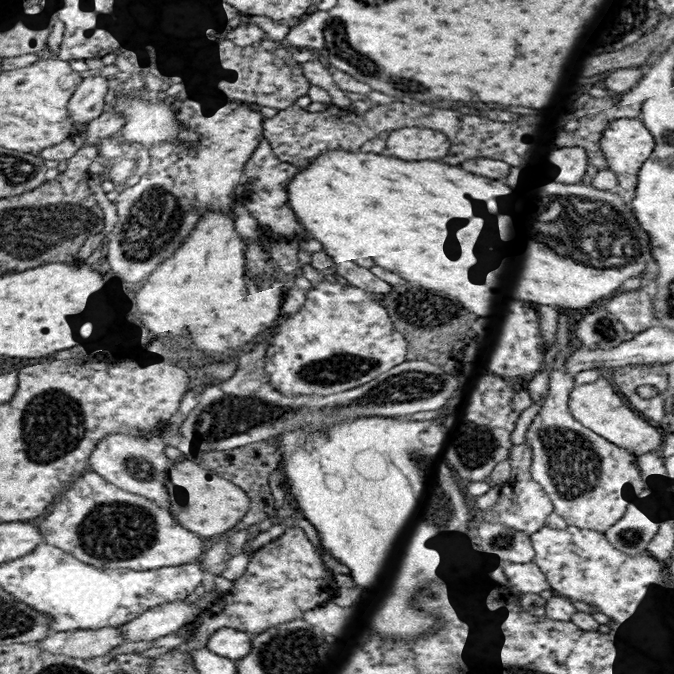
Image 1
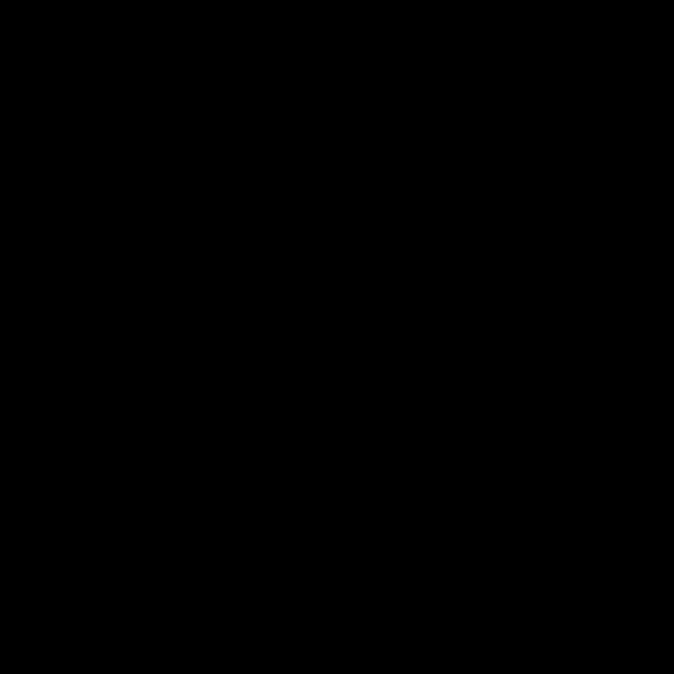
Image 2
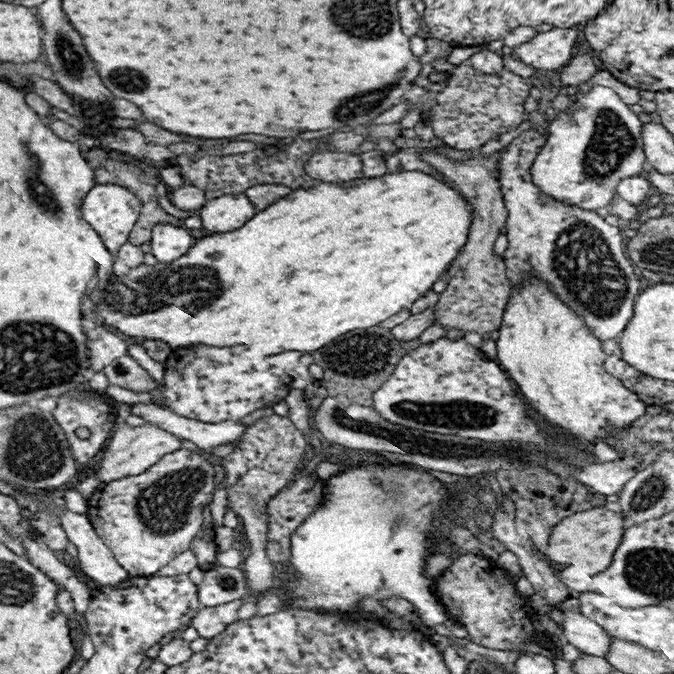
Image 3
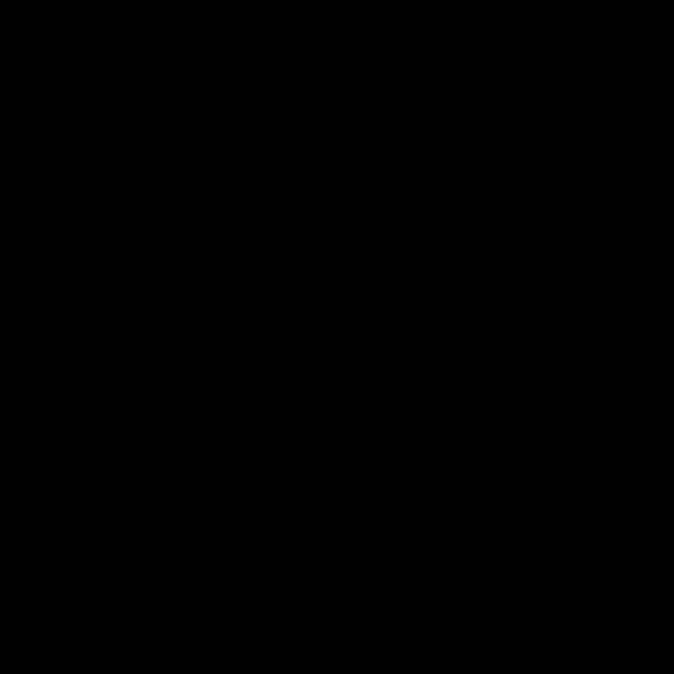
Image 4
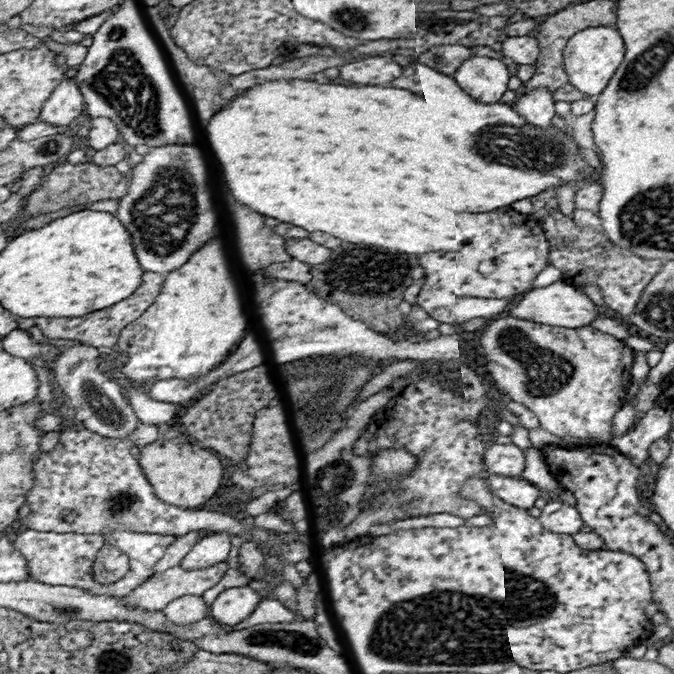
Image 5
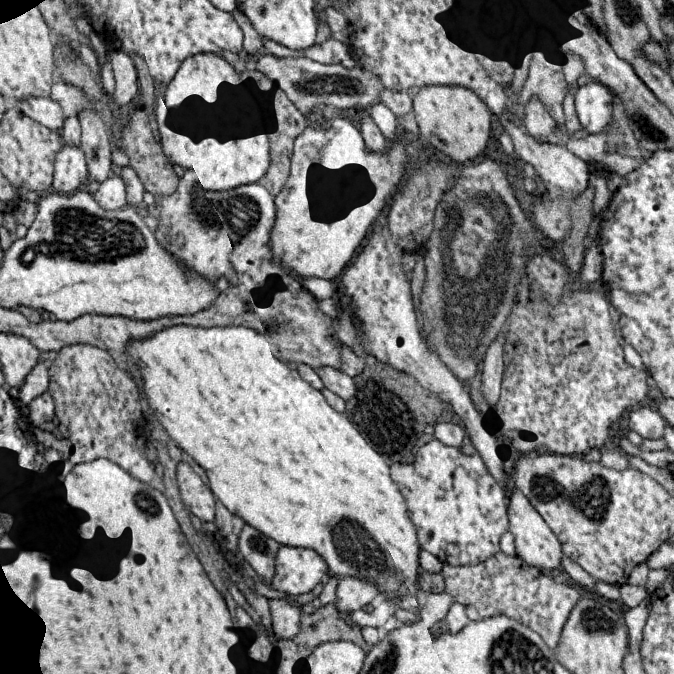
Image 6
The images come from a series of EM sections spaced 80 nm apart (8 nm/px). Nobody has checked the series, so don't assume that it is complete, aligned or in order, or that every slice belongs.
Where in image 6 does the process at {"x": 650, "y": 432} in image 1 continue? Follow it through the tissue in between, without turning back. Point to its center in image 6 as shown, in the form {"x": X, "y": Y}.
{"x": 537, "y": 544}

